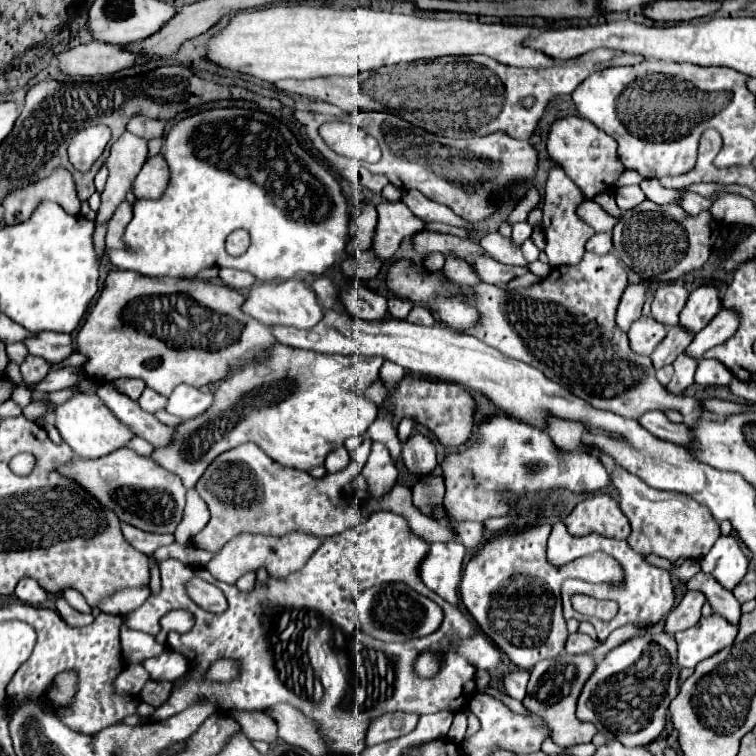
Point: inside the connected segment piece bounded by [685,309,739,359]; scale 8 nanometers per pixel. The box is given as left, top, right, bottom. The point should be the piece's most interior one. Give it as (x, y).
(722, 327)

